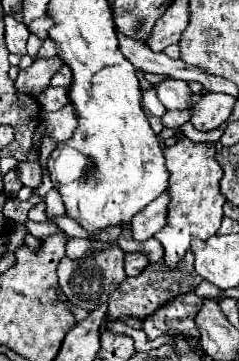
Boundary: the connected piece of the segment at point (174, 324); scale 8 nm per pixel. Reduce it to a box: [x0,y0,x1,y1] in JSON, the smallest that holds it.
[143,292,203,340]

